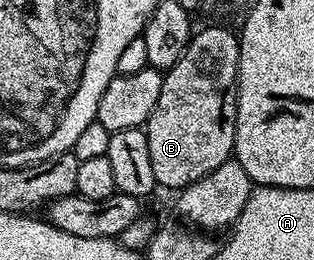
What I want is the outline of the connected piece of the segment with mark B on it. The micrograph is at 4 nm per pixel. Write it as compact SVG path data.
M207 26L204 30L196 29L191 36L191 43L185 48L185 52L181 56L181 60L177 60L177 64L173 64L163 74L163 83L161 84L161 96L157 96L157 104L153 108L153 112L149 116L149 120L145 124L147 132L147 143L149 144L149 160L153 164L153 176L156 183L160 187L168 186L172 192L178 192L184 186L193 184L197 180L201 180L201 176L205 176L209 172L213 172L213 168L221 168L221 164L225 164L232 157L235 149L235 100L237 97L237 83L239 80L239 39L236 31L233 29L226 30L223 26Z

